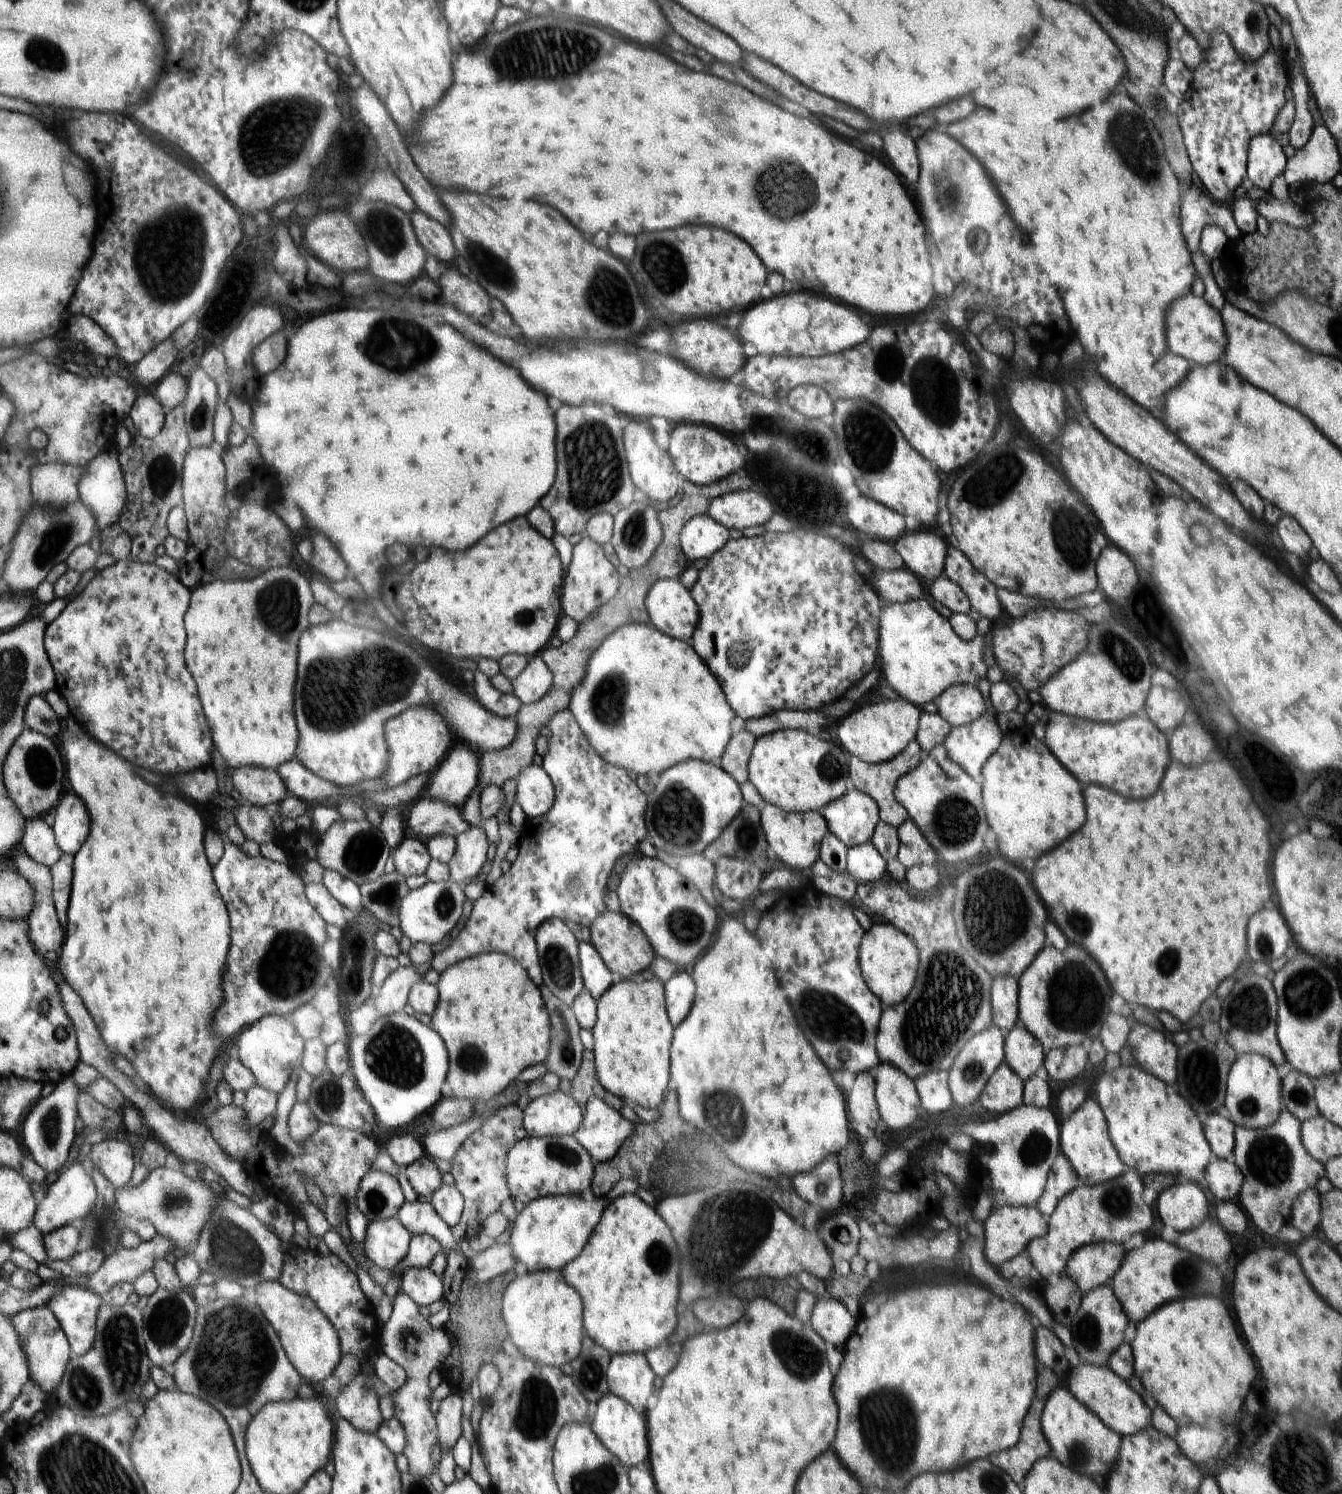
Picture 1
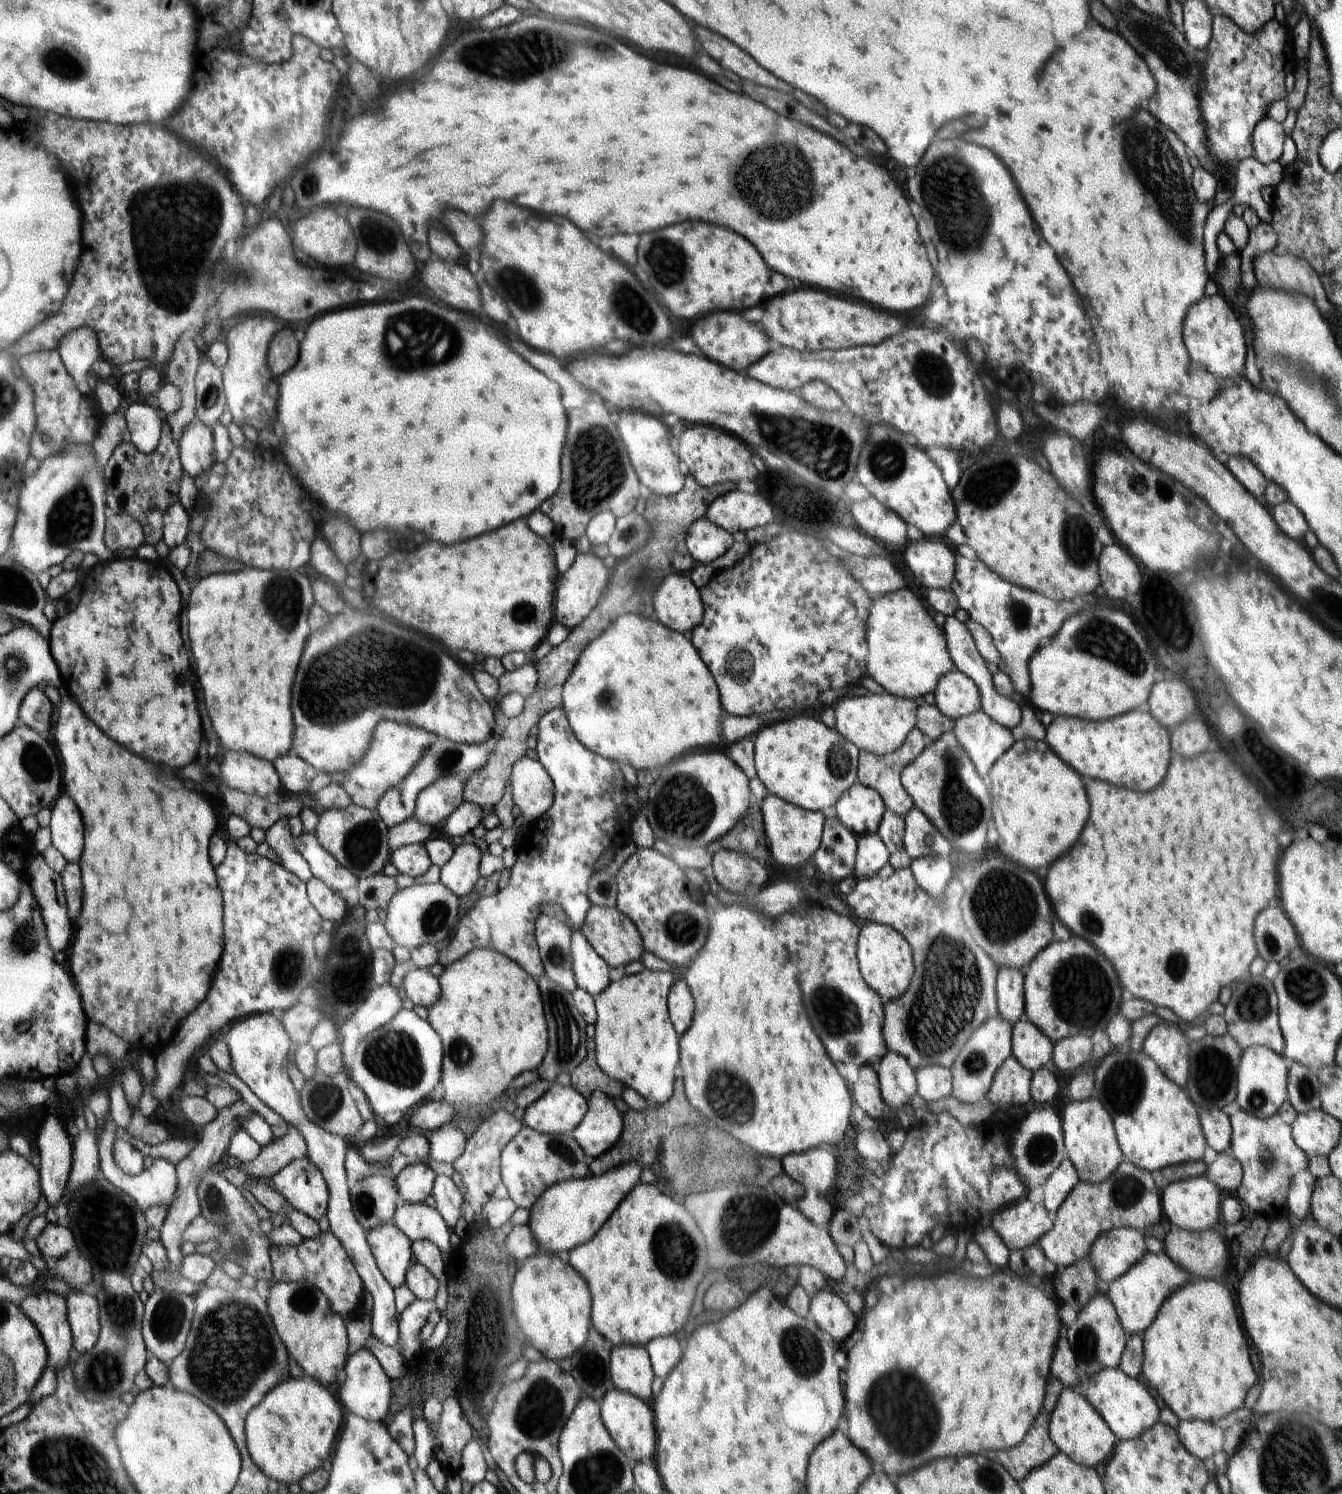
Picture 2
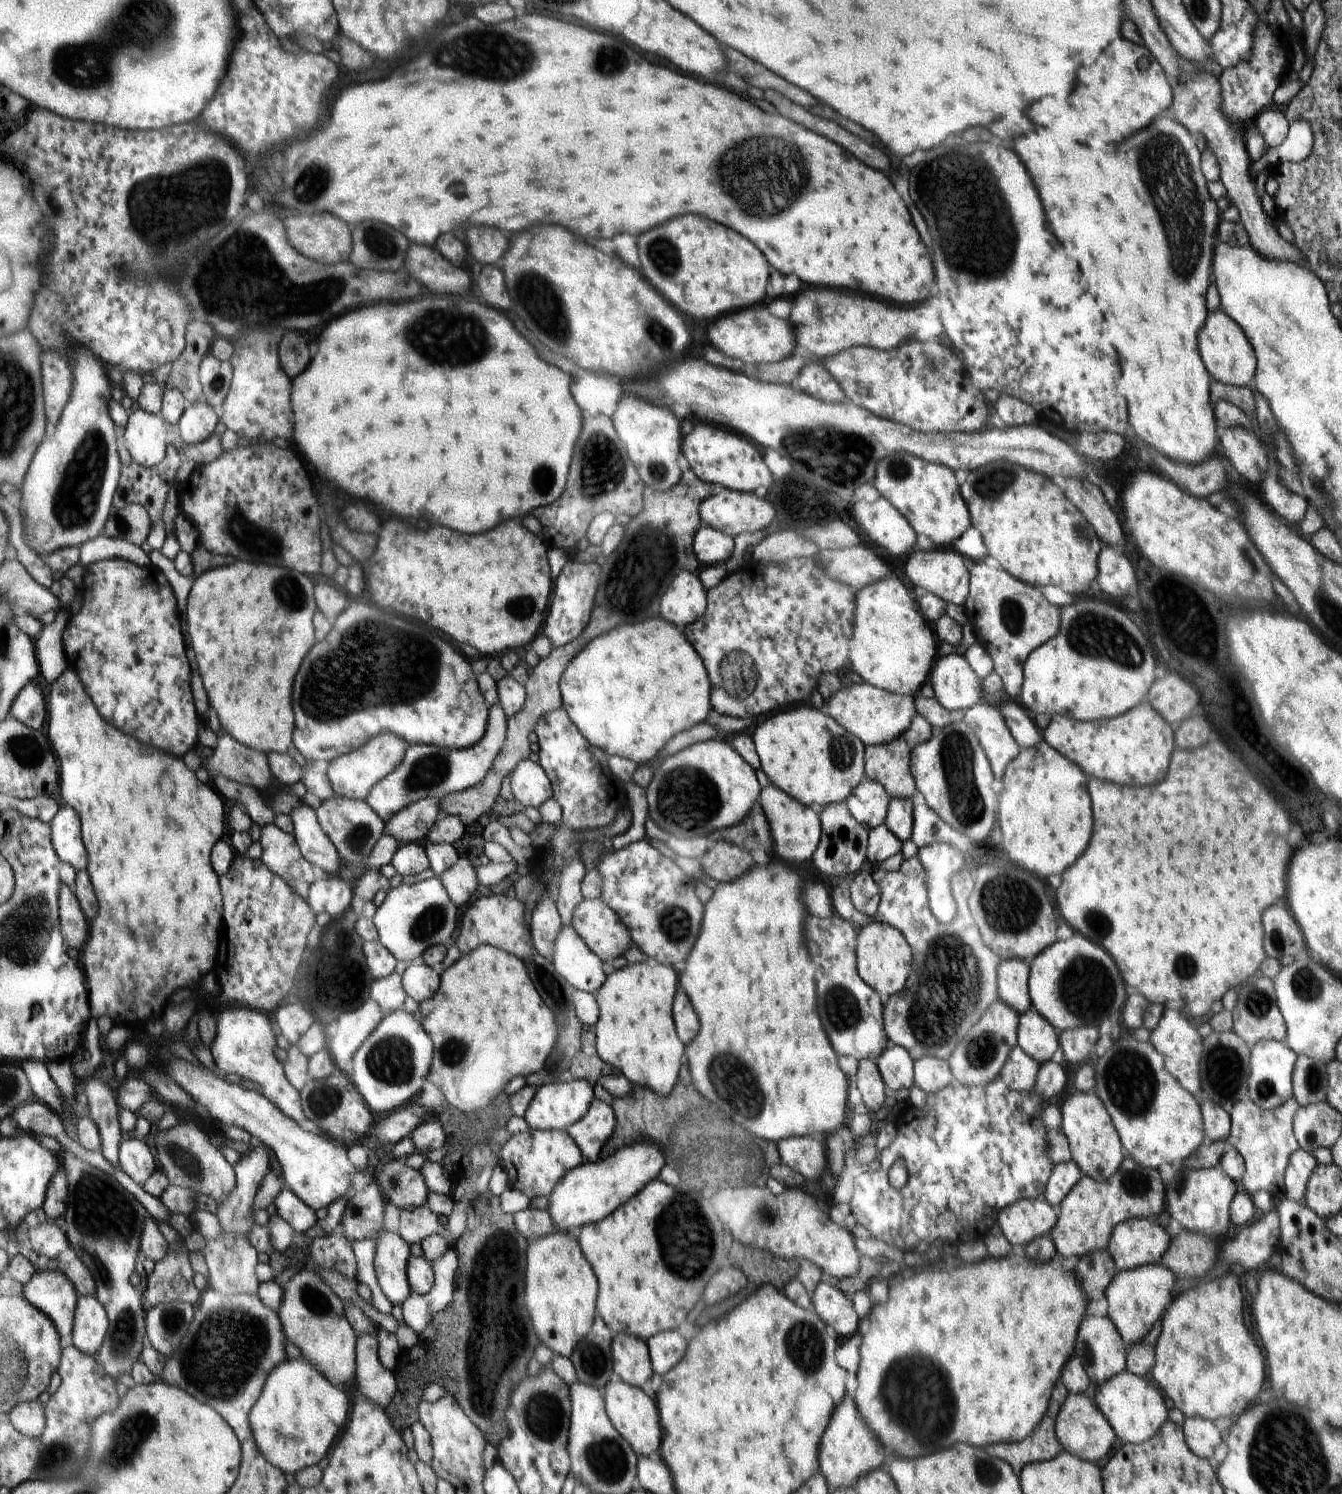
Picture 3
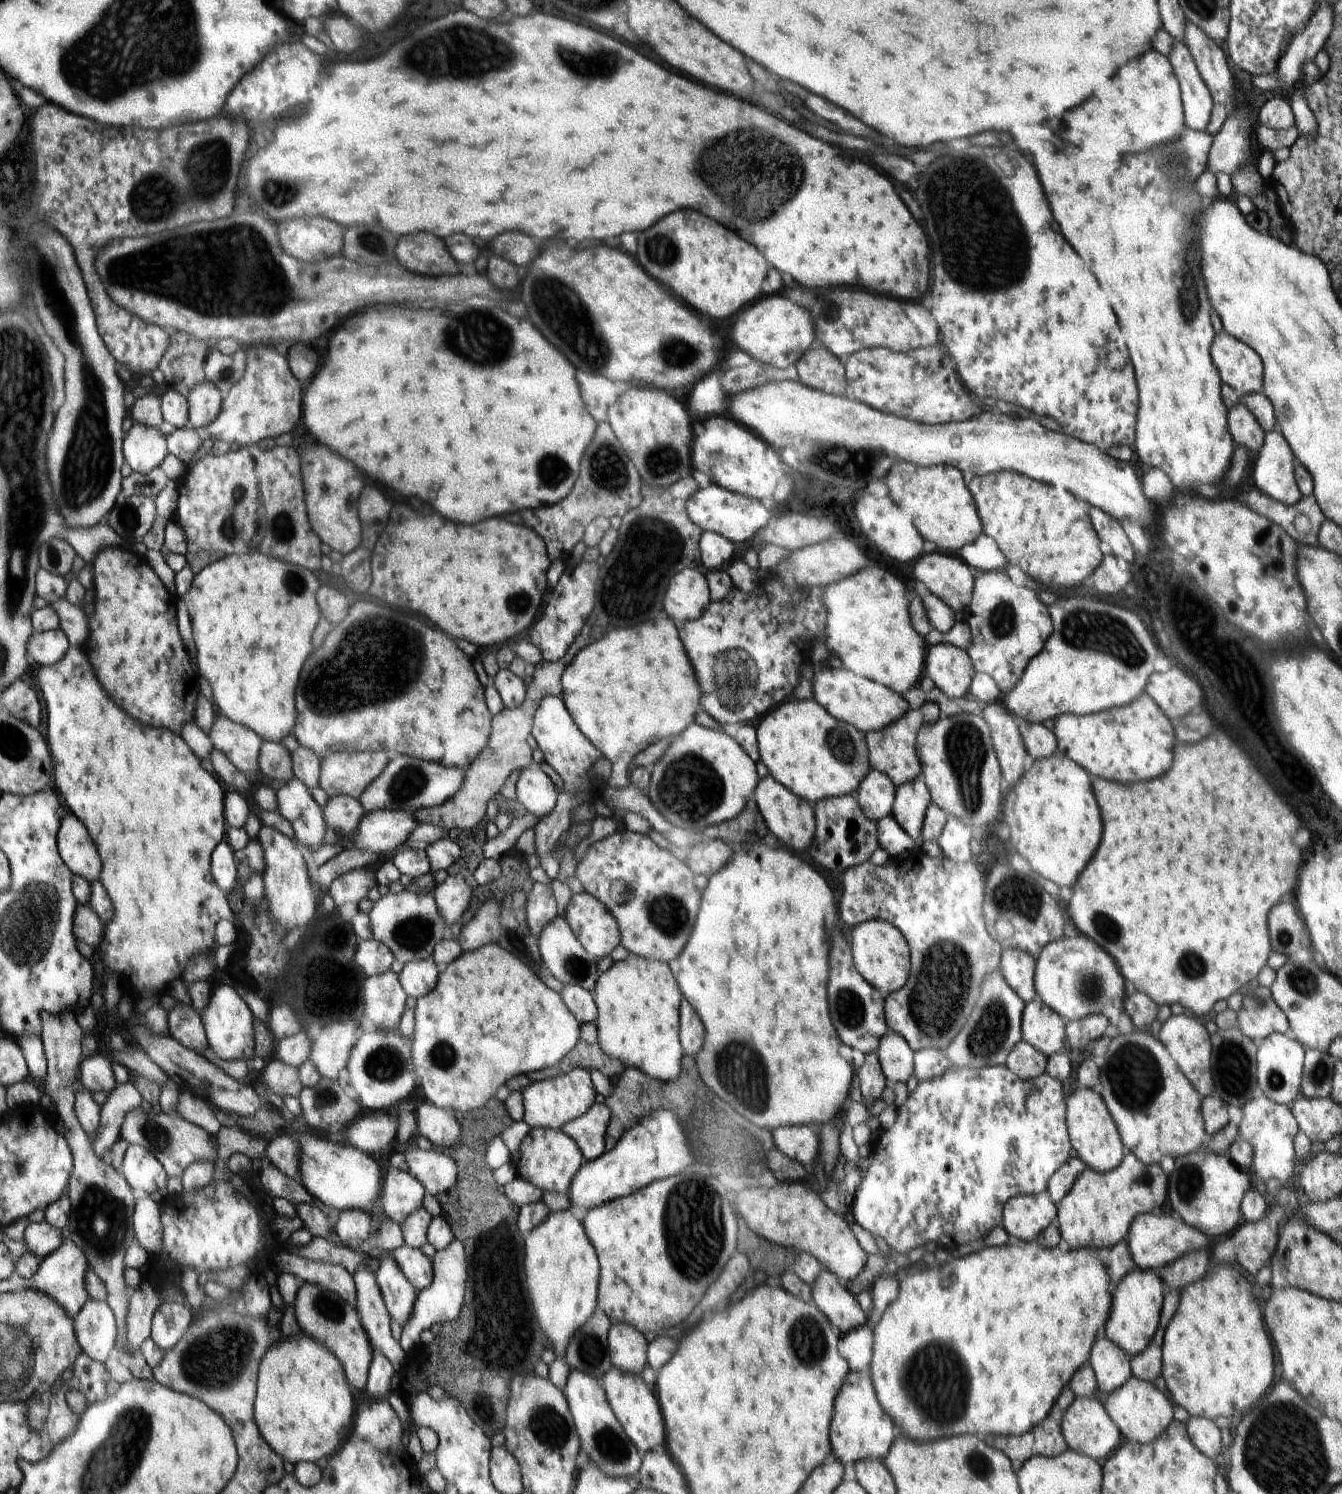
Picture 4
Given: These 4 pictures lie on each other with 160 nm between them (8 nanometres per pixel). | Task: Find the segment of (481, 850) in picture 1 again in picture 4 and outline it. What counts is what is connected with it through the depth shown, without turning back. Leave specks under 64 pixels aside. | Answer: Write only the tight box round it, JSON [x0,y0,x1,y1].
[434,874,470,928]

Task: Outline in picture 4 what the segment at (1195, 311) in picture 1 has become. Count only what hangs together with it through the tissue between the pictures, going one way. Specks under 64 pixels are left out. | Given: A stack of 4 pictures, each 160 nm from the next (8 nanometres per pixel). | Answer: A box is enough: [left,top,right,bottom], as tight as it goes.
[1210,332,1263,398]

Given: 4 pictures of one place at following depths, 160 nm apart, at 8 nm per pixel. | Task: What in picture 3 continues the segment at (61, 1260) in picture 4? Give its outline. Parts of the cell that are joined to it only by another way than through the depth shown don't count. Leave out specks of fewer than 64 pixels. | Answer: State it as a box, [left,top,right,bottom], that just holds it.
[26,1271,79,1347]

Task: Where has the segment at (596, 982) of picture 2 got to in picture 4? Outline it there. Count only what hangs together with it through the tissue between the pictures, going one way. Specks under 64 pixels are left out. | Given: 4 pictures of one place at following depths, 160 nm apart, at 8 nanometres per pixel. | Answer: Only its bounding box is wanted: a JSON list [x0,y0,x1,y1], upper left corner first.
[537,916,598,991]

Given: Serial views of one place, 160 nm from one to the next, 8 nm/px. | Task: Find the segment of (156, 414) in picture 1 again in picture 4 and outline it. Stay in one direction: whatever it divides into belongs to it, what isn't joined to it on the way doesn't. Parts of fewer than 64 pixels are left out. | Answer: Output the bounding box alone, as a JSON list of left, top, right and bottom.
[125,422,169,474]

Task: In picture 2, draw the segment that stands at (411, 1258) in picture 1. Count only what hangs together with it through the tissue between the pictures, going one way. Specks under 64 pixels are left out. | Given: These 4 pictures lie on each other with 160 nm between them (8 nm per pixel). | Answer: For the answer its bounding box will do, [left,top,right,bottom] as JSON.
[411,1240,449,1311]

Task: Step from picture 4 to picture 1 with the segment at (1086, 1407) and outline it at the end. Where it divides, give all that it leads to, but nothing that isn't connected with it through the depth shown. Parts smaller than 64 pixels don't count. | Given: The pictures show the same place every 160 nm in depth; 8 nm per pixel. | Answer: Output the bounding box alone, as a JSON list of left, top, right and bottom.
[1041,1386,1121,1478]

